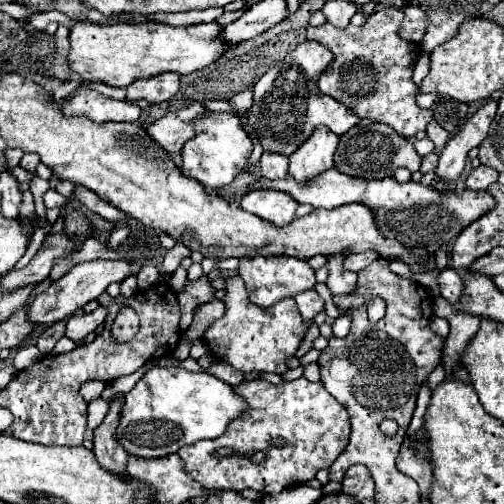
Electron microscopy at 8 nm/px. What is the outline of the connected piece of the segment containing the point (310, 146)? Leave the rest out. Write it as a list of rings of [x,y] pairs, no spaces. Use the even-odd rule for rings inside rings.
[[[317,127],[313,135],[289,157],[289,173],[299,181],[309,181],[327,169],[333,169],[333,155],[339,137],[327,127]]]

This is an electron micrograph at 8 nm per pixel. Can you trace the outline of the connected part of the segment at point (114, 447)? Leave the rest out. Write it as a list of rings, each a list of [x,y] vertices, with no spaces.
[[[117,395],[115,401],[111,403],[111,407],[109,407],[107,417],[95,429],[93,453],[95,453],[95,457],[97,457],[97,461],[103,469],[109,469],[109,473],[115,473],[115,475],[127,479],[127,459],[129,459],[129,455],[127,455],[127,451],[121,449],[121,445],[113,437],[117,421],[119,421],[121,403],[123,403],[123,399],[121,399],[121,395]]]

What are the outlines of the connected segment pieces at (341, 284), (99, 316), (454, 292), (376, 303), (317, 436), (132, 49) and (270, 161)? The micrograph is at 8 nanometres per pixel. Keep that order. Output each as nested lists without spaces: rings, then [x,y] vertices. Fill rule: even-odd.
[[[331,255],[329,257],[329,279],[327,279],[327,287],[331,291],[331,295],[351,295],[355,293],[355,283],[357,283],[357,273],[351,273],[347,269],[343,269],[341,265],[343,255]]]
[[[97,307],[93,313],[87,315],[71,315],[65,323],[65,337],[71,341],[83,341],[83,337],[87,333],[93,333],[97,325],[101,325],[105,321],[107,311],[103,307]]]
[[[445,267],[439,273],[439,287],[441,287],[441,295],[449,303],[457,303],[461,299],[461,293],[463,293],[463,279],[455,269]]]
[[[373,299],[369,303],[367,313],[369,313],[369,321],[379,321],[385,315],[385,301],[383,299]]]
[[[305,377],[285,381],[283,385],[271,385],[263,379],[255,379],[237,385],[235,391],[247,399],[247,413],[233,421],[221,437],[211,441],[199,441],[179,451],[181,459],[185,461],[187,473],[195,481],[203,483],[205,489],[231,489],[237,493],[241,493],[243,489],[255,489],[261,495],[279,493],[291,485],[311,481],[319,469],[329,467],[347,447],[351,433],[347,409],[337,403],[335,397],[331,397],[321,383],[311,383]],[[213,483],[231,483],[231,487],[215,487]]]
[[[75,23],[69,31],[69,67],[83,81],[99,81],[111,87],[125,87],[137,77],[151,77],[155,73],[173,71],[179,75],[189,75],[197,69],[213,63],[227,45],[217,39],[221,27],[213,23],[197,23],[187,27],[171,27],[165,23],[145,23],[145,25],[95,25],[95,23]]]
[[[263,153],[261,161],[261,175],[265,179],[283,179],[287,177],[287,157],[285,155],[275,155],[275,153]]]

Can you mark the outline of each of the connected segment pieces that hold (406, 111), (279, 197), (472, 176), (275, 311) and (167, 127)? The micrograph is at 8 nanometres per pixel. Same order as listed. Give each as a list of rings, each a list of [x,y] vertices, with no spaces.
[[[385,7],[373,13],[363,27],[349,25],[345,29],[337,29],[329,23],[319,27],[309,25],[307,39],[317,39],[331,53],[335,53],[335,59],[319,77],[321,93],[331,95],[335,101],[339,99],[361,119],[387,123],[399,135],[411,137],[425,131],[427,123],[433,119],[433,113],[417,107],[417,85],[411,79],[417,61],[417,45],[401,39],[399,29],[401,9]]]
[[[251,189],[243,199],[241,199],[241,209],[271,221],[273,225],[287,225],[293,221],[295,211],[297,211],[297,201],[283,193],[283,191],[271,191],[271,189]]]
[[[479,165],[477,169],[471,169],[467,181],[465,181],[465,187],[467,189],[473,189],[473,191],[481,191],[481,189],[487,189],[491,183],[497,181],[497,171],[491,169],[491,167],[485,167],[485,165]]]
[[[237,275],[237,277],[227,277],[227,291],[223,303],[227,307],[225,315],[219,321],[215,321],[205,333],[205,343],[209,351],[219,361],[227,361],[241,373],[251,373],[251,371],[265,371],[279,375],[287,373],[289,371],[287,361],[295,355],[299,343],[303,341],[311,325],[301,317],[295,301],[283,299],[269,309],[261,309],[247,299],[243,279]]]
[[[191,103],[185,109],[167,113],[165,117],[157,119],[151,125],[143,125],[143,129],[155,143],[159,143],[159,147],[163,147],[169,155],[173,155],[181,151],[183,143],[195,135],[193,119],[199,117],[201,113],[205,113],[205,109],[199,103]]]

